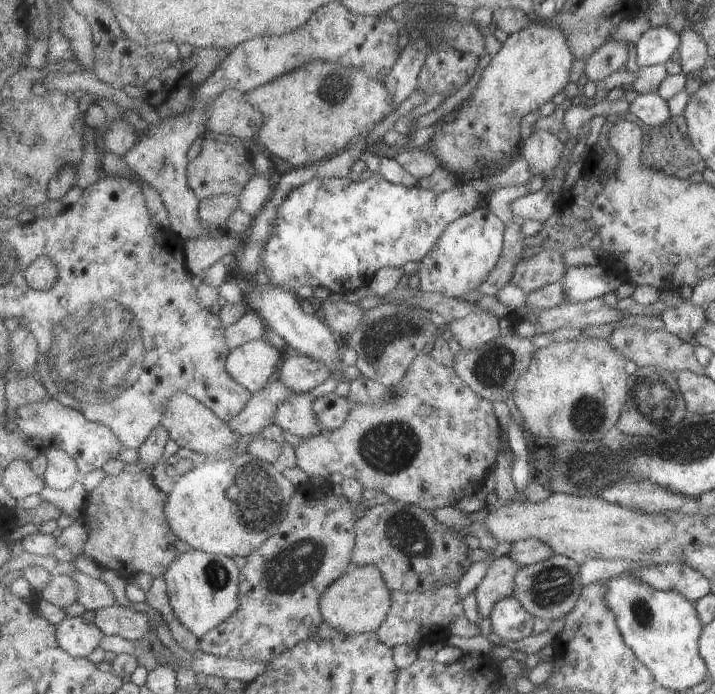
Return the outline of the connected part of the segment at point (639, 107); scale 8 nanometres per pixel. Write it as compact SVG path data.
M658 93L639 95L631 104L631 111L649 127L655 129L666 126L673 117L667 102Z

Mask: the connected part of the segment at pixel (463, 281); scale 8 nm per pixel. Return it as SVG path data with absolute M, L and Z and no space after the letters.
M486 200L472 214L450 224L437 248L420 263L422 290L440 292L458 299L468 292L478 291L502 259L506 247L506 226L500 217L488 209Z

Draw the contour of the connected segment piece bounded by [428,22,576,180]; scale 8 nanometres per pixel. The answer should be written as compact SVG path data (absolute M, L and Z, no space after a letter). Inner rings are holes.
M535 22L528 28L512 34L503 44L502 50L492 58L480 82L473 90L471 97L464 102L464 108L453 118L446 121L435 130L435 135L428 144L430 152L436 155L441 167L452 171L466 180L472 176L476 168L482 166L496 166L502 160L516 154L516 148L522 148L522 118L540 110L544 104L552 102L556 94L566 90L572 82L572 68L574 68L575 54L569 37L558 27L546 26L544 22Z

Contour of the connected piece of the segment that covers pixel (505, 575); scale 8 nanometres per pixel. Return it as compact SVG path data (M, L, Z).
M505 555L492 564L487 575L477 588L476 595L479 602L479 614L484 619L491 619L496 604L513 597L516 587L516 576L522 570L512 556Z

